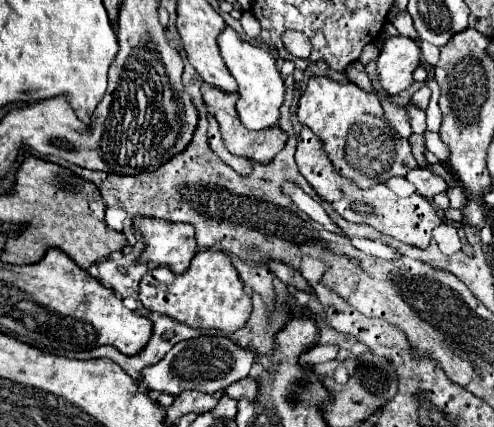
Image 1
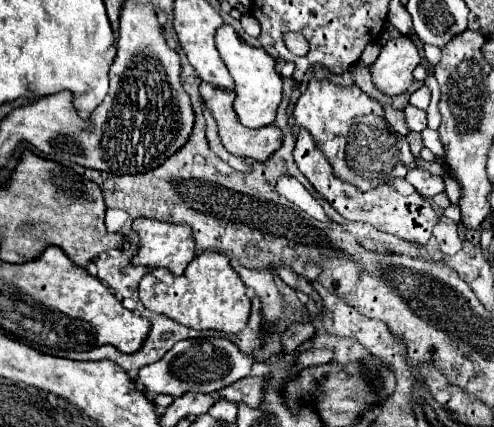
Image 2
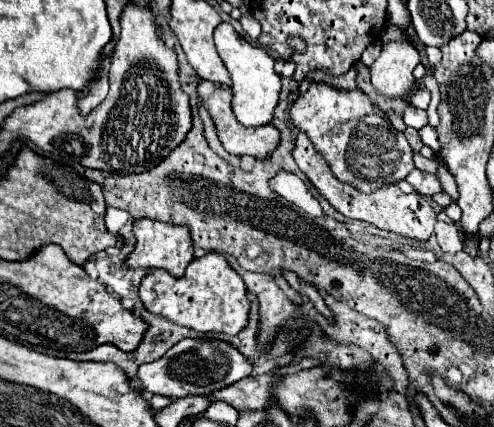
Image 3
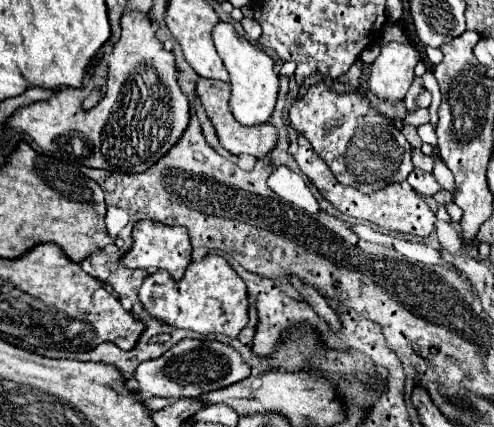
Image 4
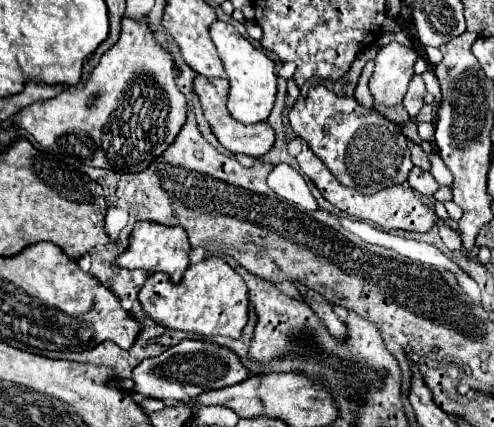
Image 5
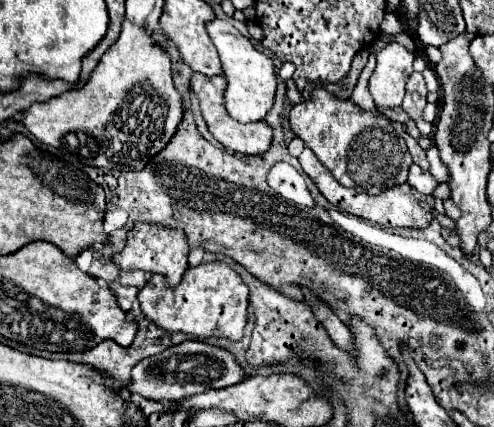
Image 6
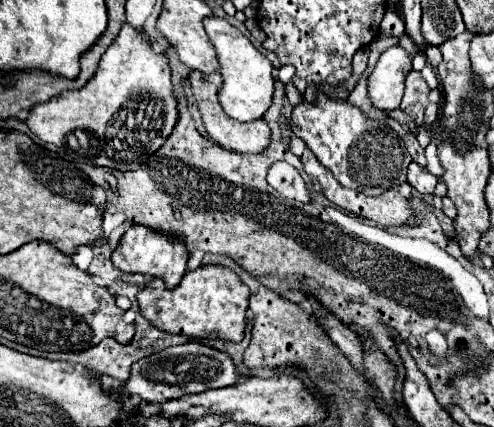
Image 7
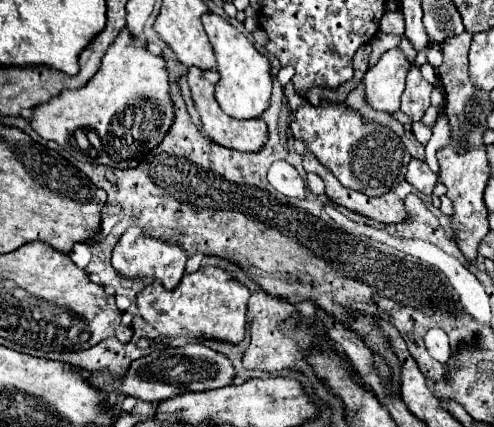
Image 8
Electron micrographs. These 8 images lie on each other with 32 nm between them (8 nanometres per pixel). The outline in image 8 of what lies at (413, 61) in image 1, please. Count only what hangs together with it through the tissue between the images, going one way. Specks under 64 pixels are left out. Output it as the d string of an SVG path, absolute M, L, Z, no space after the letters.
M392 48L376 62L376 66L368 68L364 74L364 90L366 102L374 110L394 114L400 110L400 96L404 92L404 80L408 72L408 60L400 48Z

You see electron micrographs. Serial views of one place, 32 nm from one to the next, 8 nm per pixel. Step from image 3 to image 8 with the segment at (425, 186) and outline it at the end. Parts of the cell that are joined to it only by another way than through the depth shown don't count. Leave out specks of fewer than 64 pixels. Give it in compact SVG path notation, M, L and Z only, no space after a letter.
M412 158L408 164L408 172L406 172L406 180L422 194L430 196L434 190L434 184L438 182L438 174L434 174L428 164L424 160Z

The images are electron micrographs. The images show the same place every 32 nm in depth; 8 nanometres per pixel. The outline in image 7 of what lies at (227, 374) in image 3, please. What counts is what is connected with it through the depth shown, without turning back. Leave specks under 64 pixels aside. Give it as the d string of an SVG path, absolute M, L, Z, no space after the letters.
M188 342L182 346L172 346L162 352L154 352L144 360L132 364L130 378L122 384L122 390L130 396L140 396L146 402L166 402L172 398L180 398L184 394L198 394L212 388L232 386L238 380L238 372L228 354L214 350L202 342Z

